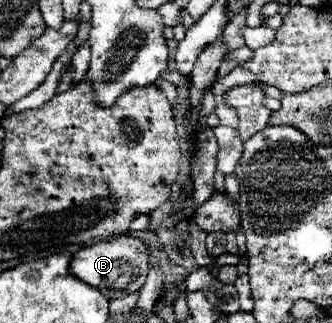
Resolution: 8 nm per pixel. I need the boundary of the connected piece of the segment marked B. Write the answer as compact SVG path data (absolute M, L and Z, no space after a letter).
M124 234L124 236L112 236L108 240L98 240L90 246L80 248L70 262L70 272L82 282L98 288L108 300L114 300L142 288L150 268L148 262L150 262L150 250L144 244L144 240L140 240L138 236Z

